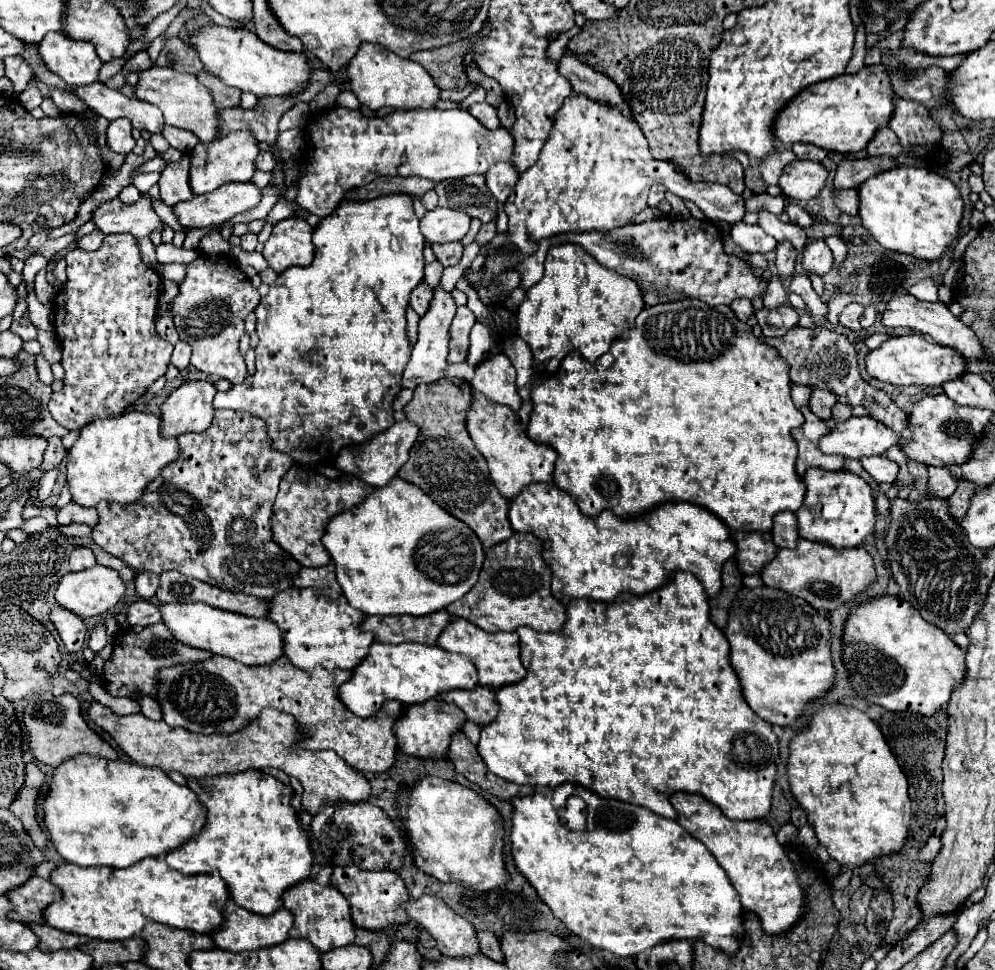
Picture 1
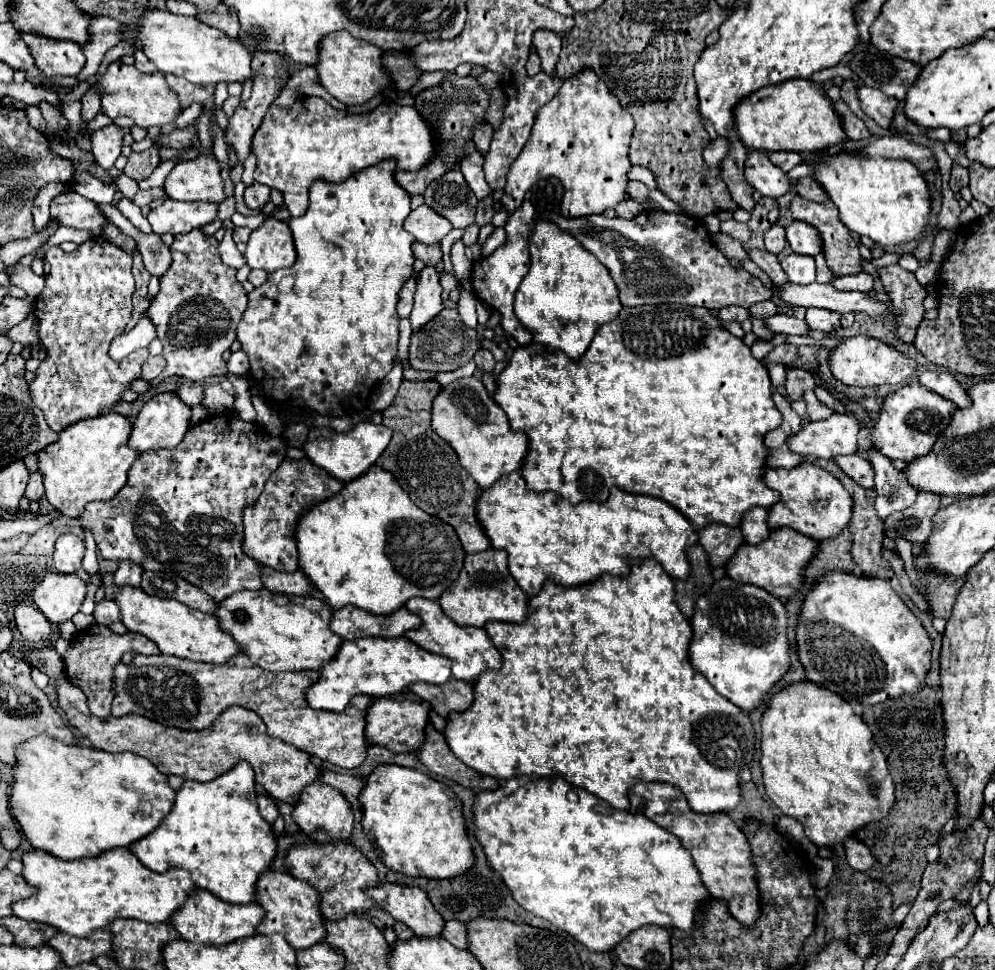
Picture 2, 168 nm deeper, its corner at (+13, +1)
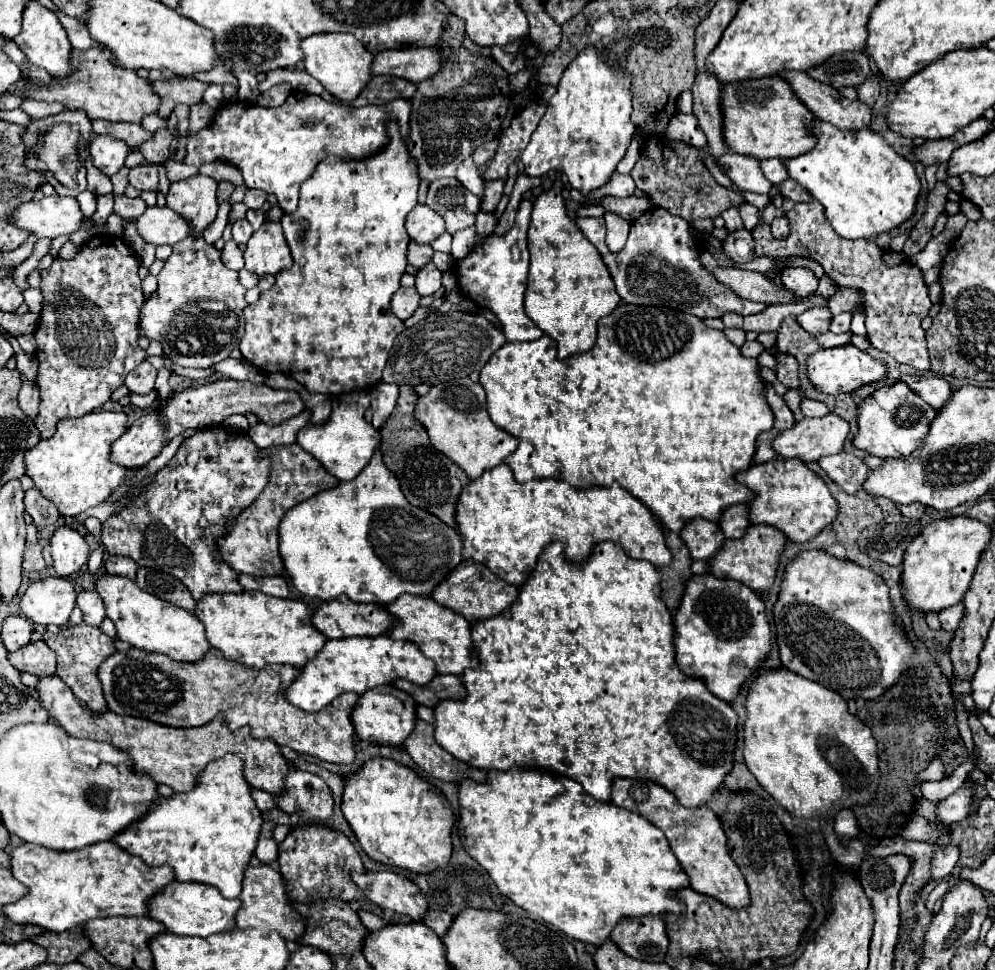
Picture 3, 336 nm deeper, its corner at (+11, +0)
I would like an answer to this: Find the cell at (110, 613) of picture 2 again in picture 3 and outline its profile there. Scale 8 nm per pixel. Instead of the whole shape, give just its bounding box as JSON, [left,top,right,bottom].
[76,590,106,626]

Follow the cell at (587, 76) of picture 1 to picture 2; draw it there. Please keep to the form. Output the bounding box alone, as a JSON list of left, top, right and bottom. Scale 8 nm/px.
[534,29,562,77]

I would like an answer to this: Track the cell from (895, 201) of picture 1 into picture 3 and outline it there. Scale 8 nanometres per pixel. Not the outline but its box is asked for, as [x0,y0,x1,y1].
[784,118,920,240]

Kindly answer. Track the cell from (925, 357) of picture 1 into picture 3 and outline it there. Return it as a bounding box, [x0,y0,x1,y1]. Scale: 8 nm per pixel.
[806,344,886,396]

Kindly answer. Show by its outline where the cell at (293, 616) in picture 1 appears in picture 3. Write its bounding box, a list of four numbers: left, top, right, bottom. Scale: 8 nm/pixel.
[194,592,326,668]

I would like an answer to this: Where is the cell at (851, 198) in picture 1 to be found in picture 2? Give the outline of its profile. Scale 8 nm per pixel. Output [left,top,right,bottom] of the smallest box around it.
[796,177,830,203]

